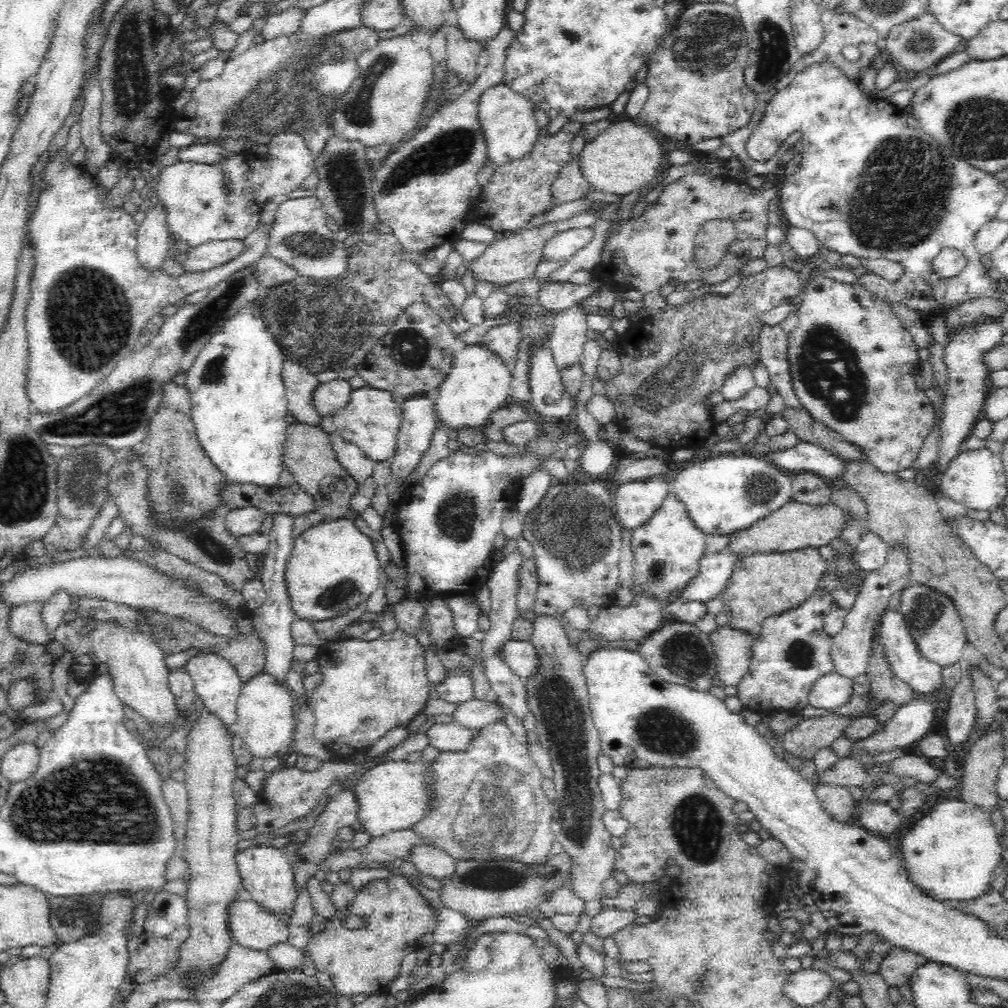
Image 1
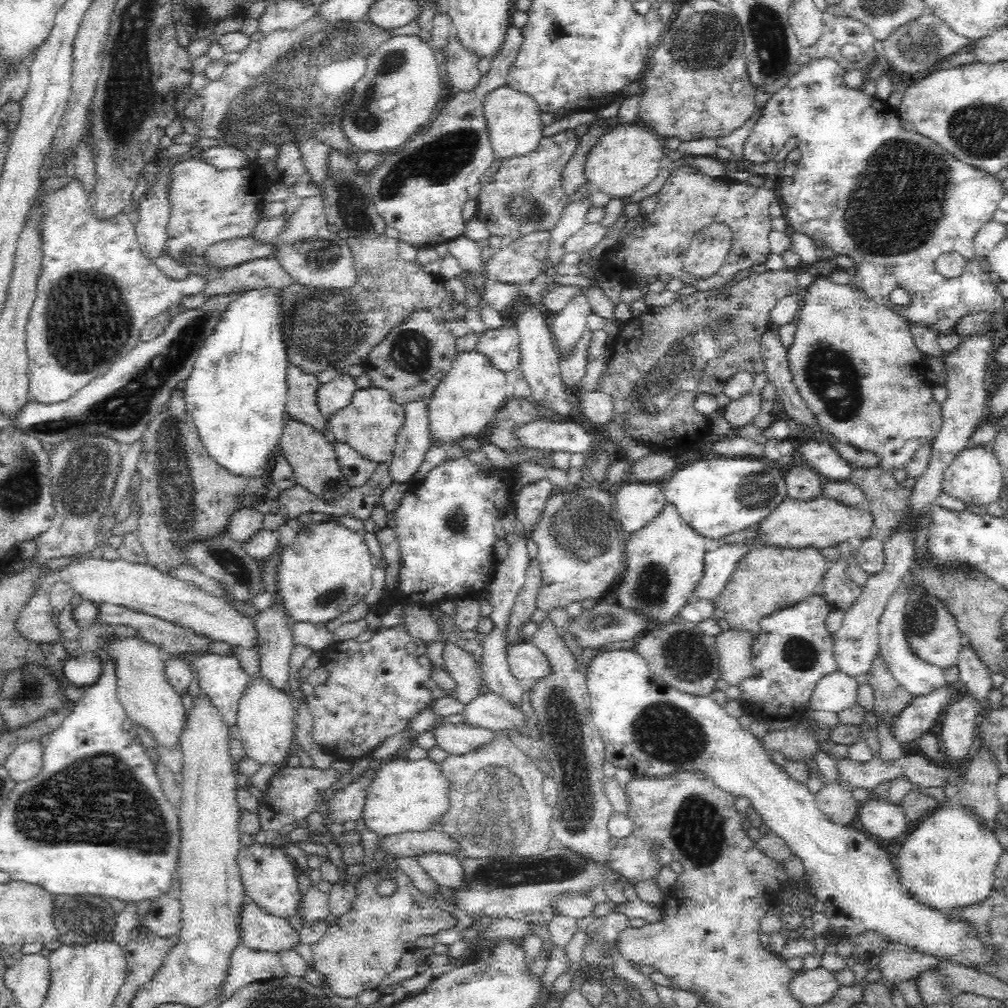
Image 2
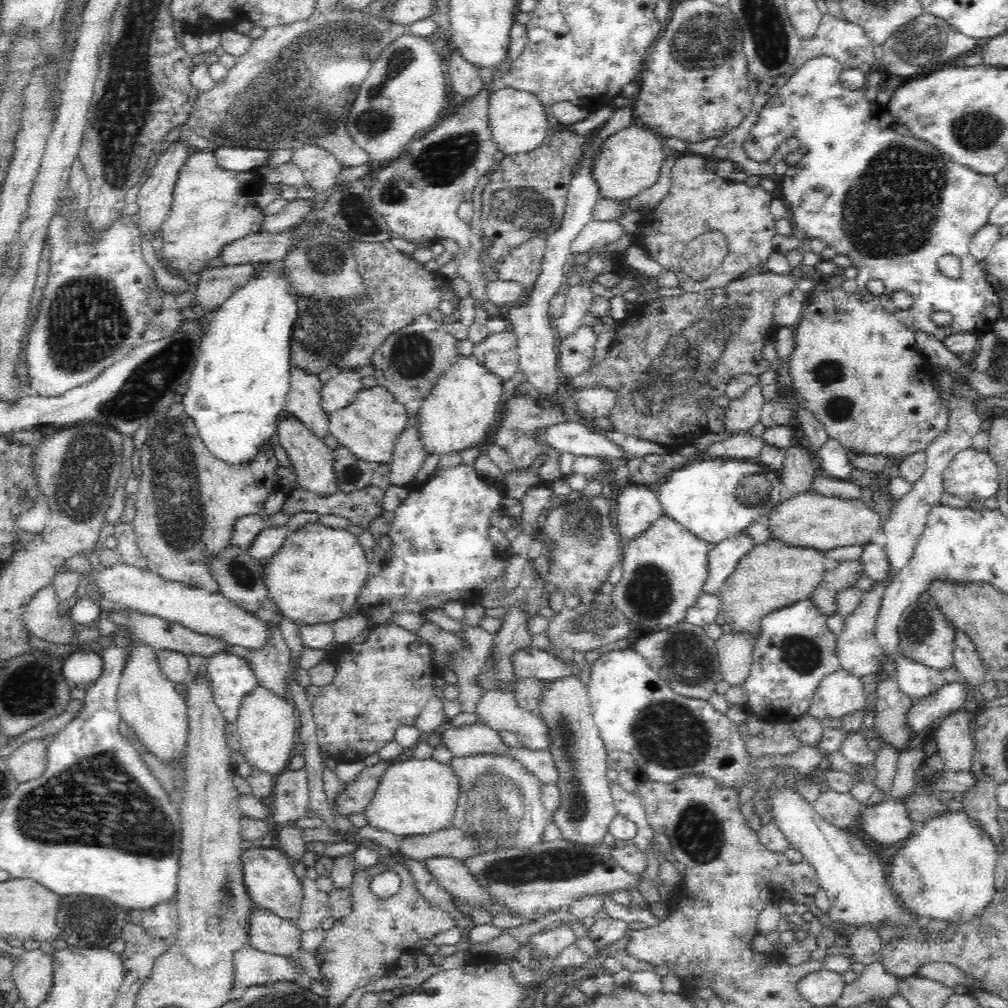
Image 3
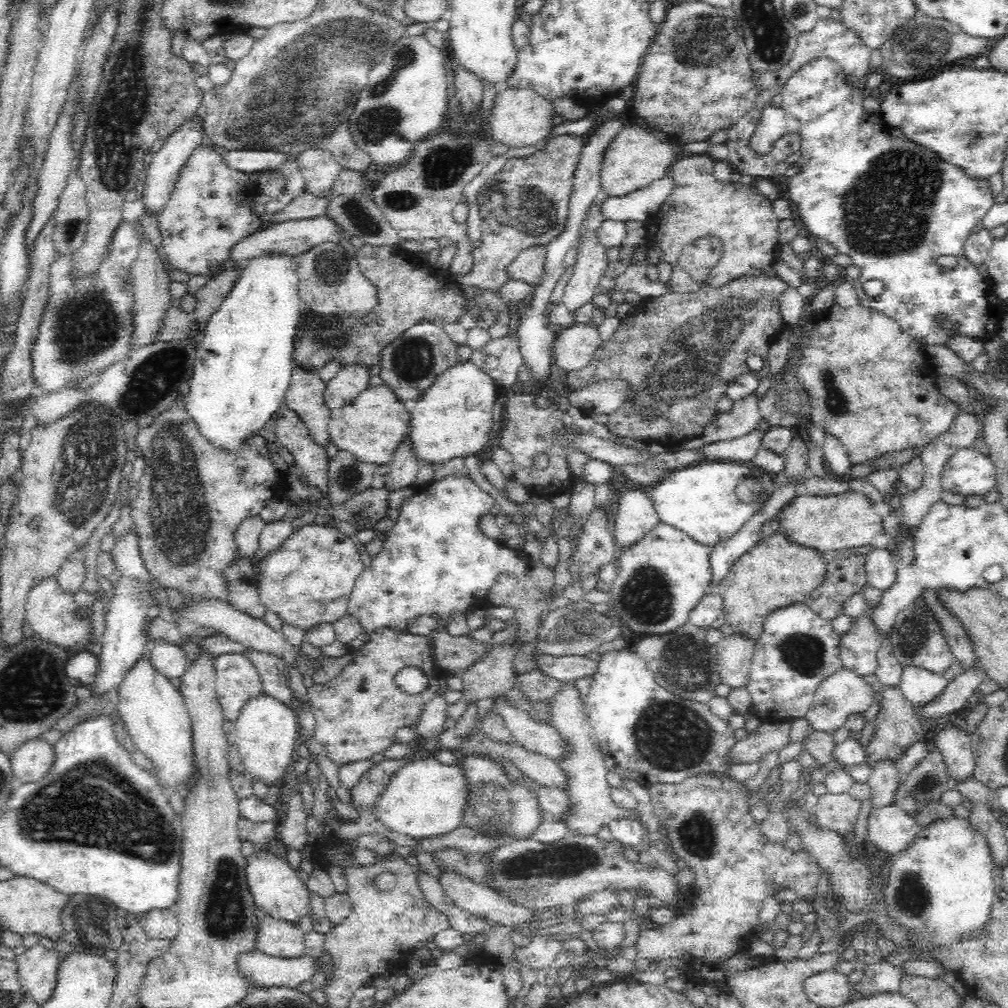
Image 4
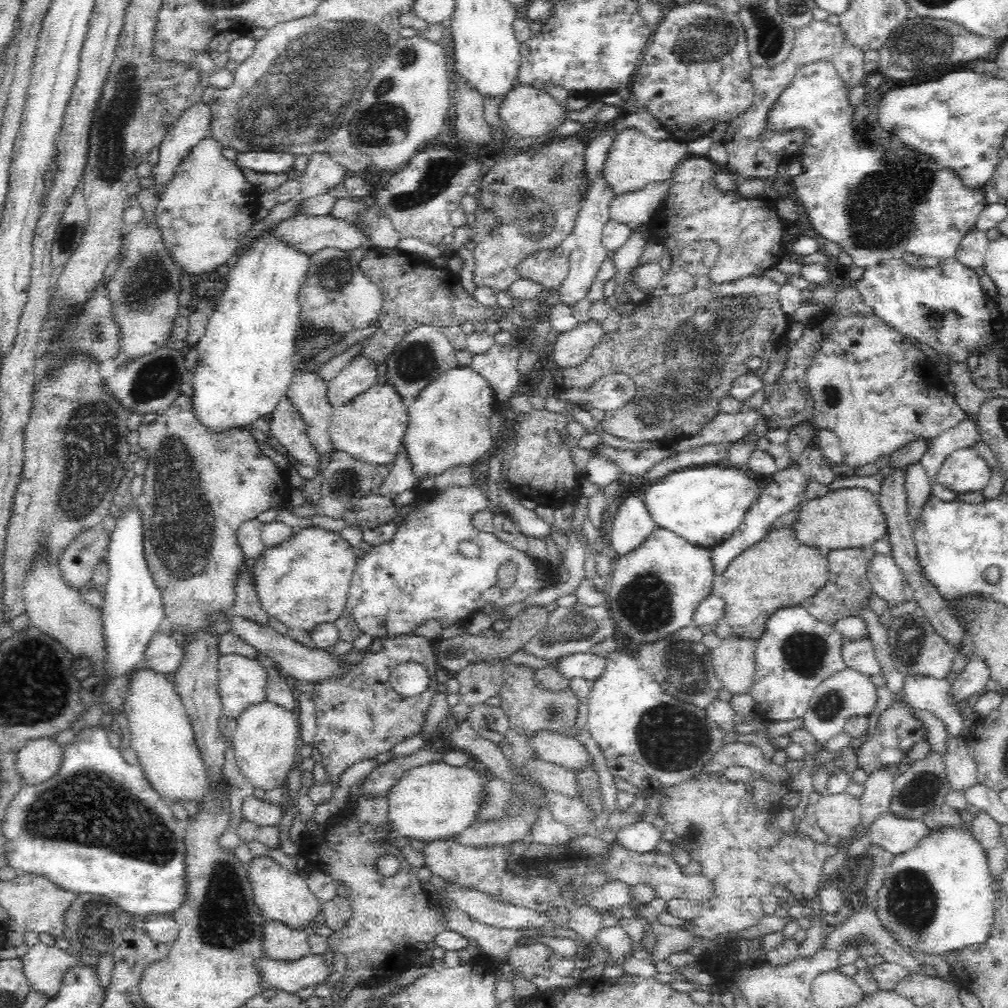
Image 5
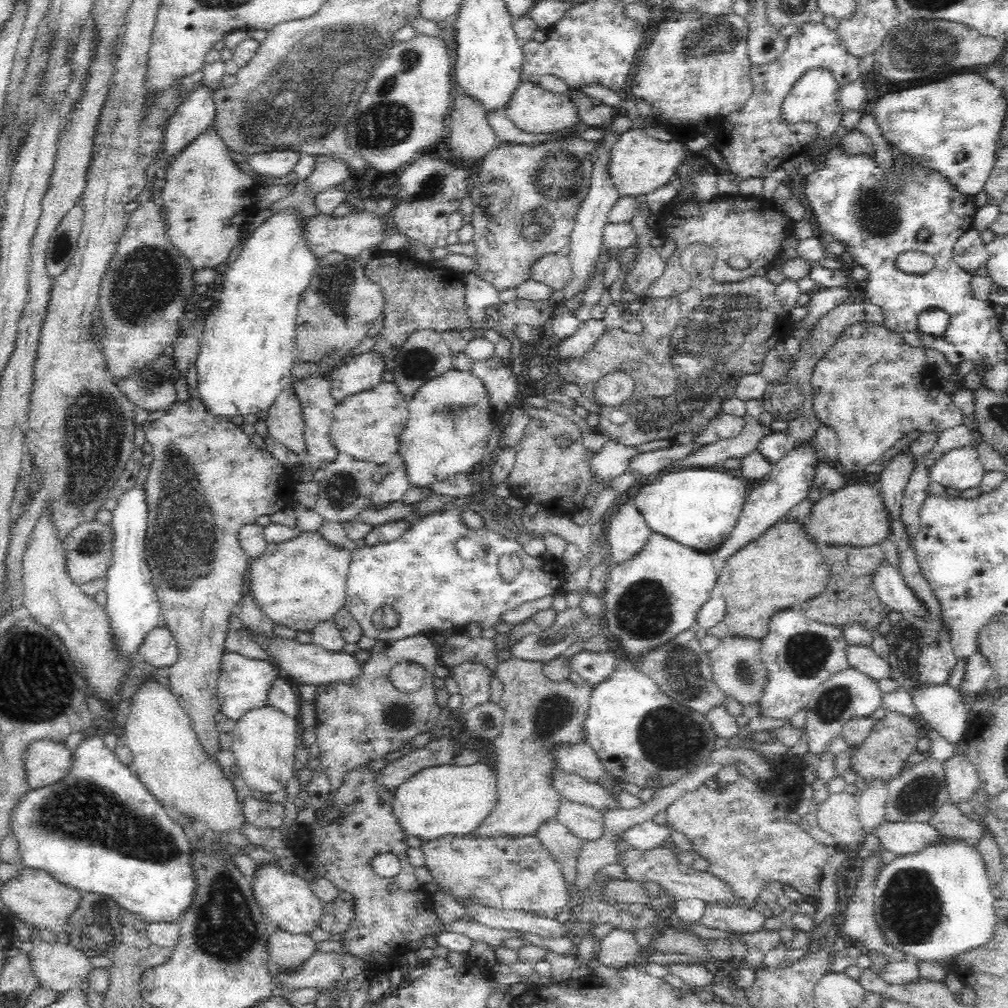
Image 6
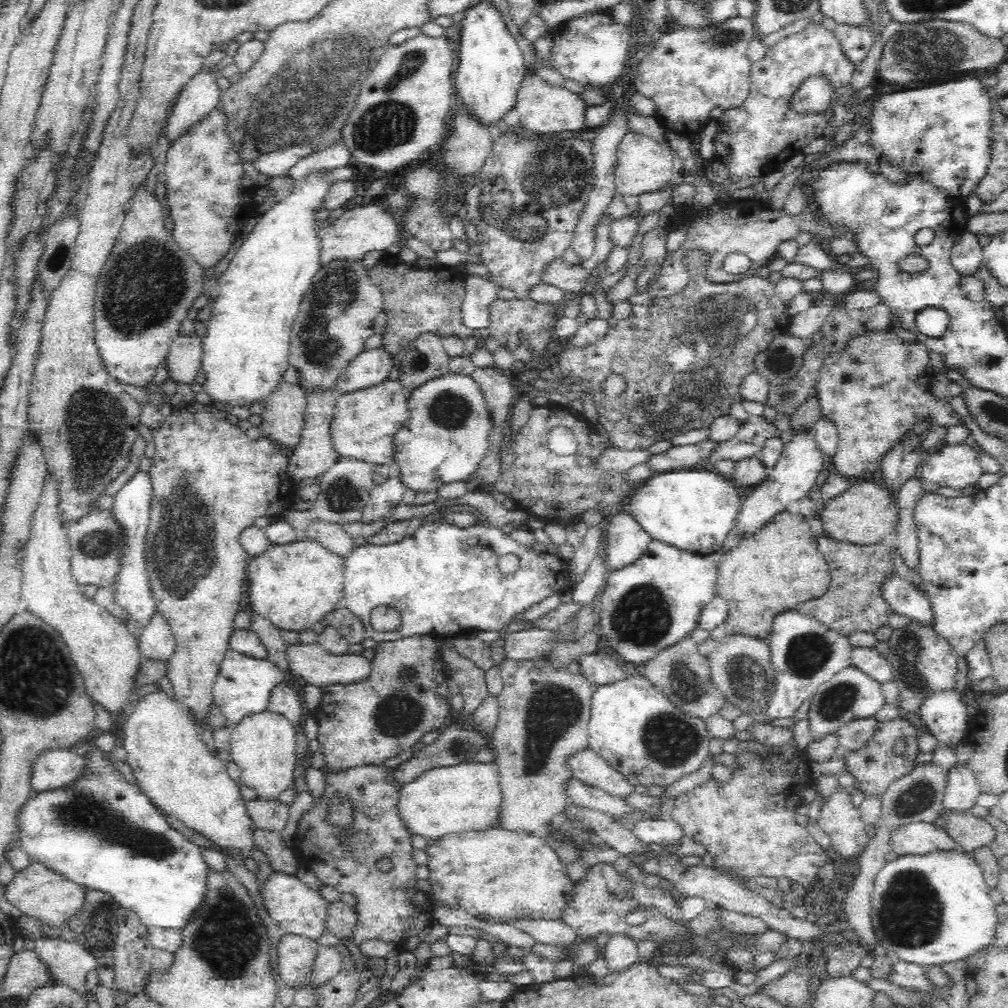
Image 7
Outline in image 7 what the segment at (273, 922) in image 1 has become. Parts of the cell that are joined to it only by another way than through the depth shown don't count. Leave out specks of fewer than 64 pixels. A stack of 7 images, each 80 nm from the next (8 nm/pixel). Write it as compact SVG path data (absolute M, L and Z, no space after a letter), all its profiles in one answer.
M284 935L277 946L278 977L294 992L312 988L314 980L314 958L318 944L314 940L298 935Z

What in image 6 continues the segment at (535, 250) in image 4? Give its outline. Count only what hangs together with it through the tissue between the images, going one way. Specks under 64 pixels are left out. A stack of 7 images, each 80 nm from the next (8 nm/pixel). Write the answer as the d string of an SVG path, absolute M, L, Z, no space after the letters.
M561 253L548 254L538 260L533 267L533 280L548 284L548 287L557 293L564 291L574 278L574 270L570 266L569 257Z

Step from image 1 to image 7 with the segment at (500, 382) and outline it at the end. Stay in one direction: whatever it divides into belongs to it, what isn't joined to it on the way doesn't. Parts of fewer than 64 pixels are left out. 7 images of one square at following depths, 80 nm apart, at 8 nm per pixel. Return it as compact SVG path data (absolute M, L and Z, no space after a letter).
M449 372L440 378L425 382L411 392L410 398L407 399L407 407L408 418L393 440L393 460L398 464L398 477L406 490L436 492L446 484L465 481L470 474L475 474L488 452L492 424L483 392L470 375Z

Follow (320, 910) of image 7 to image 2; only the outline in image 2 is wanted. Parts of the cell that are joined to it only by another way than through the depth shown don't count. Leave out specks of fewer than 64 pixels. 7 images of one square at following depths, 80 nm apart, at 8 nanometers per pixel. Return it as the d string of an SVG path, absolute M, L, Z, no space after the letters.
M253 843L242 847L237 855L237 861L248 899L280 918L292 918L298 912L298 903L302 898L297 880L299 870L278 844Z

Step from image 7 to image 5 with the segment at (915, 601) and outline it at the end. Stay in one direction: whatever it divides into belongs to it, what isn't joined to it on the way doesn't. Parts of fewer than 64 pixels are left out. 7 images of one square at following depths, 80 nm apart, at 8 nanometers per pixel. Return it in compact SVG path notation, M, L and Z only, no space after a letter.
M878 553L870 562L867 574L876 596L887 602L890 608L902 606L911 599L910 590L892 555Z

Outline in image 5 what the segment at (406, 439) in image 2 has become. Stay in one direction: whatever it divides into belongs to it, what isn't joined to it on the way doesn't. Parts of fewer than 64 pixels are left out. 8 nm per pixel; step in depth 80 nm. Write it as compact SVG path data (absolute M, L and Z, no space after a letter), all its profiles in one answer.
M402 450L396 454L388 476L376 490L381 496L394 500L401 492L416 486L414 473L411 472L410 461Z

